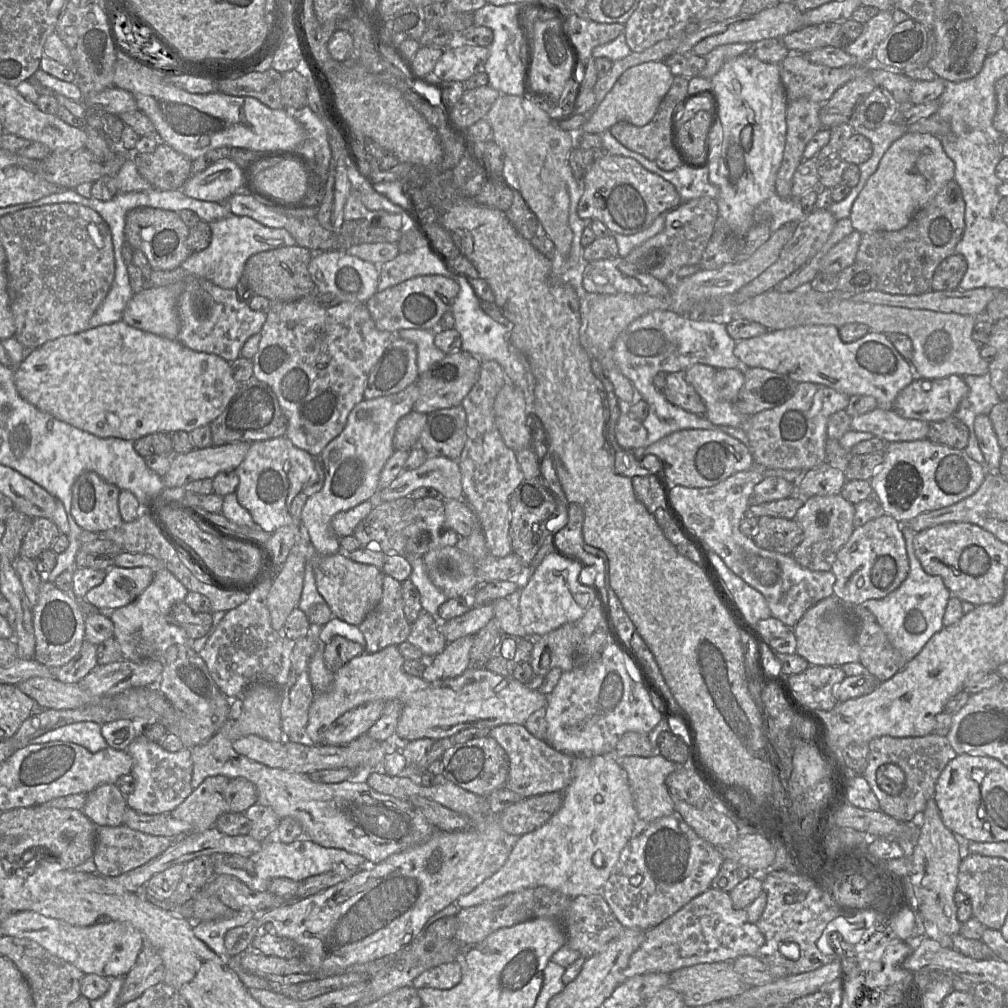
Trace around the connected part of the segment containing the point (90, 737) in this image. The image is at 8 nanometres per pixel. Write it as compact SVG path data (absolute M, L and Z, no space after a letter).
M92 721L75 722L50 730L31 743L47 743L52 741L68 741L83 746L96 753L109 745L101 733L101 724Z

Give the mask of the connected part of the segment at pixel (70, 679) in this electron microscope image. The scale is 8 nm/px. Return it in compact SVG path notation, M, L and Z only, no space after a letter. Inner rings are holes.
M85 640L79 653L67 664L51 668L54 677L64 683L79 683L93 668L98 665L98 645Z

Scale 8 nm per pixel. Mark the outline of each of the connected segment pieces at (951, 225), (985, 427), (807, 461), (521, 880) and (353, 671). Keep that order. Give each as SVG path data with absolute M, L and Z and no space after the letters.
M951 180L903 229L862 234L856 262L873 268L878 277L877 290L881 292L898 295L923 294L931 290L937 266L955 253L964 230L965 201L960 186L955 180Z
M980 414L975 418L974 431L985 458L987 471L997 473L1003 450L998 443L989 415Z
M799 383L794 396L776 408L757 413L746 420L744 431L749 440L749 450L754 459L754 466L766 469L784 469L807 472L826 462L827 421L830 415L845 410L849 397L822 384Z
M572 755L573 779L563 791L561 808L540 828L519 837L504 865L470 893L457 898L460 909L475 907L523 888L545 886L573 898L601 893L615 868L622 849L647 823L640 820L634 806L626 771L619 760L602 755Z
M391 645L376 653L363 652L340 667L334 673L331 688L316 694L310 705L304 741L322 744L325 732L338 717L375 700L397 699L402 703L395 737L404 741L421 738L435 741L469 728L523 725L532 713L547 705L546 695L483 666L470 666L454 678L427 682L407 674L403 670L404 661L398 646Z

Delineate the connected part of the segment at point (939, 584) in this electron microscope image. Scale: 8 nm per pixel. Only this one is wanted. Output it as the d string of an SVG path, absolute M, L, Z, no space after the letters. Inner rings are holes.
M907 526L902 527L902 532L909 559L909 573L907 578L895 591L885 598L870 599L865 601L862 605L875 616L892 646L905 657L907 661L910 661L922 650L928 640L944 627L942 619L951 593L944 585L941 577L928 575L923 570L914 553L913 540L916 532ZM912 610L920 611L926 621L926 628L921 633L911 633L905 628L906 614Z

